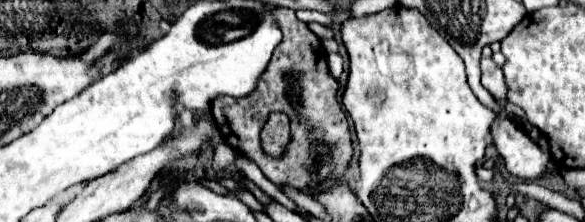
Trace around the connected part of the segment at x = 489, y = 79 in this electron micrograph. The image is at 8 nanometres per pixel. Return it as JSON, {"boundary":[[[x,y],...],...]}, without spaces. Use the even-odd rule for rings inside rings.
{"boundary":[[[481,59],[481,83],[483,87],[497,99],[497,101],[507,101],[507,83],[503,77],[503,71],[499,65],[495,65],[493,59]]]}

